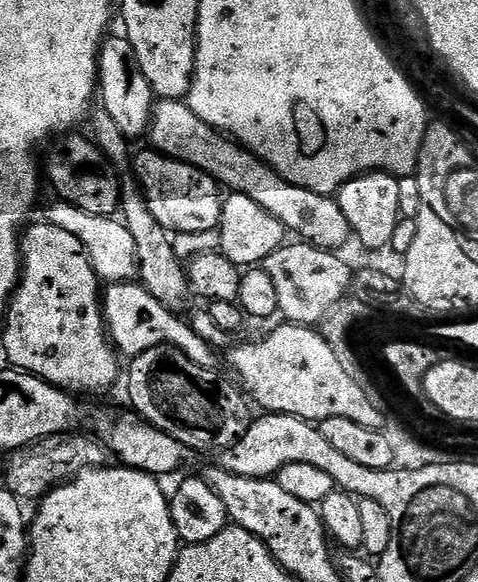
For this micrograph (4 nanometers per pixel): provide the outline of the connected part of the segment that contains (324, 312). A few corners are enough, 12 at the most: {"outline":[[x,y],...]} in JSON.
{"outline":[[310,243],[263,260],[279,313],[315,327],[352,292],[353,269]]}

